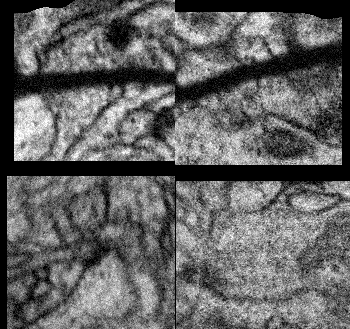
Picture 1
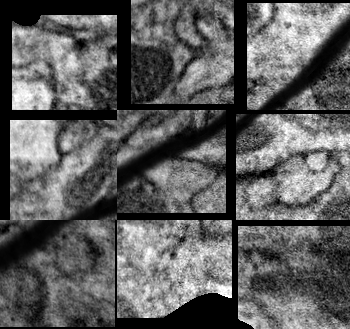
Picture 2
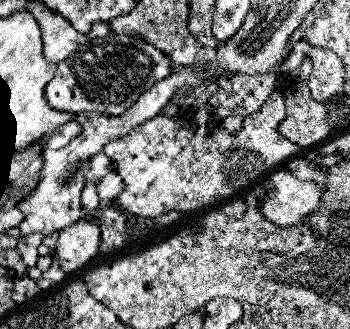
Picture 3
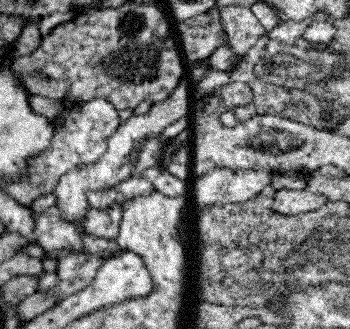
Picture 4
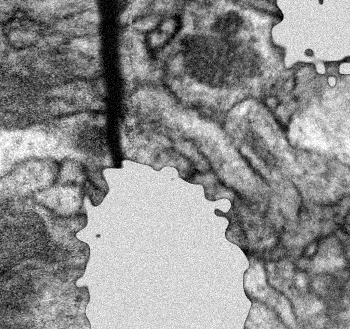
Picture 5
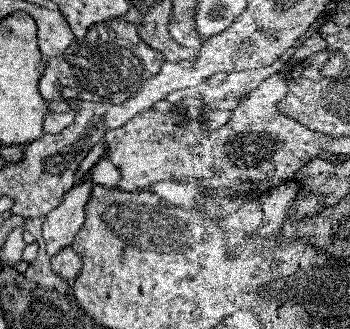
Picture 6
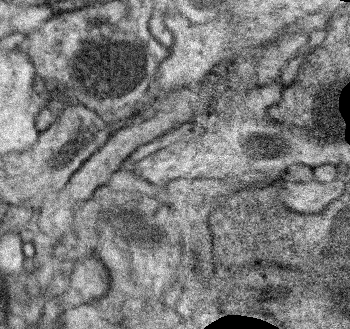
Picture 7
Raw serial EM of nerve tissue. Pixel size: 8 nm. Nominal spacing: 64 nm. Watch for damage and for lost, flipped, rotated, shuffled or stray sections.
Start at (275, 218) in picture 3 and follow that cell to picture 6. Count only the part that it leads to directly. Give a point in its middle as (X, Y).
(306, 206)

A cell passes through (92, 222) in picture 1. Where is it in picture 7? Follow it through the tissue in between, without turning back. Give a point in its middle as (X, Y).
(72, 248)

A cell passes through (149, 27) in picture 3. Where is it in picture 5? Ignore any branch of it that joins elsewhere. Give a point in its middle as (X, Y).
(158, 37)

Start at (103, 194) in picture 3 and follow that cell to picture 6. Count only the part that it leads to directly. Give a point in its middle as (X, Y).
(103, 172)

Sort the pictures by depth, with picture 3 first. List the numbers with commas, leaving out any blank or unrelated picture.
3, 6, 2, 7, 5, 4, 1

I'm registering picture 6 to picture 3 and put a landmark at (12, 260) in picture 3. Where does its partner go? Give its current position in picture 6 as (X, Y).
(0, 249)

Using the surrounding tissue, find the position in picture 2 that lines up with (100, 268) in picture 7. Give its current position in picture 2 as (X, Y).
(85, 243)

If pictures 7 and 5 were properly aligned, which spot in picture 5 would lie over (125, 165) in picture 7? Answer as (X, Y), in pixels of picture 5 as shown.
(203, 164)

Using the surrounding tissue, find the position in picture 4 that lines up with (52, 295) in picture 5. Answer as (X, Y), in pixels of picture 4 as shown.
(296, 301)

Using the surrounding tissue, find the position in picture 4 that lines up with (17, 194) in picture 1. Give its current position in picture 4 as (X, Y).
(28, 189)

